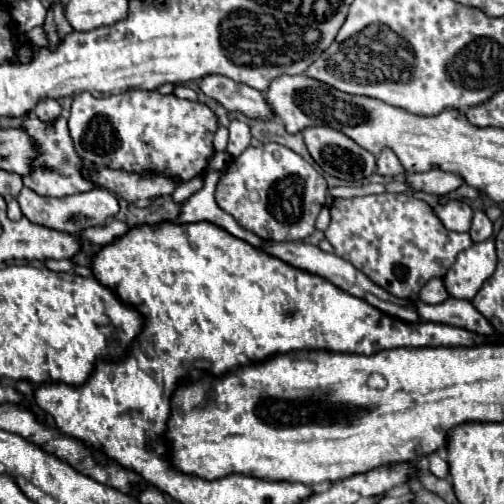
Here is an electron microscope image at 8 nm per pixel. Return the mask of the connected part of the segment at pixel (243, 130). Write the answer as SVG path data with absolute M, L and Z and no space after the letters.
M232 121L228 131L230 131L230 139L228 139L226 151L230 157L238 157L250 145L250 139L252 139L250 127L242 121Z

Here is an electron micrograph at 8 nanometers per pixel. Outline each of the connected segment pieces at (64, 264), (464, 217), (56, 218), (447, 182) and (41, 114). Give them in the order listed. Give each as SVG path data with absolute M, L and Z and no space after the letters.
M63 259L63 260L46 260L44 261L46 267L54 272L73 272L74 263L71 260Z
M448 201L446 205L440 205L436 207L436 213L440 217L440 221L446 225L446 229L450 231L468 231L470 225L472 225L472 207L464 201Z
M24 187L16 199L18 199L20 209L22 209L26 219L30 219L36 225L42 225L42 227L48 227L48 229L56 229L56 231L62 231L62 233L70 233L70 235L76 235L76 233L80 233L82 229L88 229L88 227L104 225L120 209L118 207L118 199L110 191L100 189L100 187L92 189L88 193L66 195L66 197L60 197L60 199L56 199L56 197L42 197L42 195L34 193L32 189Z
M432 169L426 173L406 173L406 183L412 191L424 191L432 195L444 195L458 189L464 181L454 173L444 173L442 169Z
M40 101L34 109L34 115L44 121L44 123L54 123L62 113L62 107L58 105L58 101Z

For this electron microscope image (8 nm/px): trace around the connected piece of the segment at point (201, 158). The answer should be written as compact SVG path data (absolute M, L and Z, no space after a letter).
M134 89L102 99L90 93L78 93L70 109L68 127L76 153L88 163L128 173L154 171L184 183L204 173L214 153L212 139L218 129L218 117L200 101Z

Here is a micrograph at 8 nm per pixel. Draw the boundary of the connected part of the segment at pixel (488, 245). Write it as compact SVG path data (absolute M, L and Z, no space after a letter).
M494 241L472 243L466 251L462 251L456 263L444 275L444 287L450 297L456 299L472 299L482 283L494 273L496 269L496 249Z

